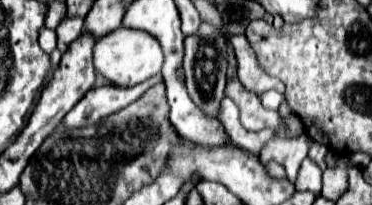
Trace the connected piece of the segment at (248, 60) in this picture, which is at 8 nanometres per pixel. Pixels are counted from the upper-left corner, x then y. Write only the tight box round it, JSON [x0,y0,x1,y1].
[231,35,285,95]

